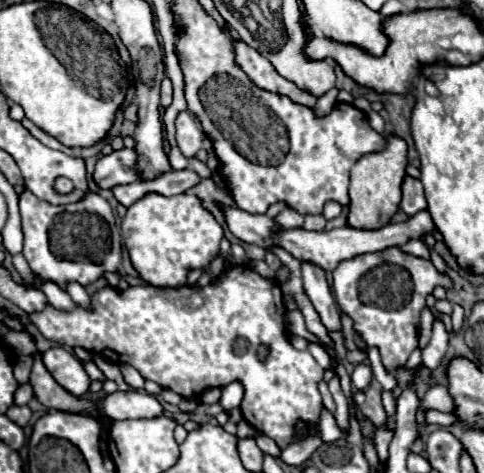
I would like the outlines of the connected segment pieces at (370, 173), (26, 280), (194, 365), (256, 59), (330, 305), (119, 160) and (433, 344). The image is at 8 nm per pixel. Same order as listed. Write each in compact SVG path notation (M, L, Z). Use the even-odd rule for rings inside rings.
M391 136L387 140L387 148L375 154L367 154L355 162L351 170L351 186L349 186L349 216L347 226L359 230L379 230L399 210L401 202L401 182L407 166L407 144L399 136Z
M15 254L15 256L13 256L13 266L15 266L15 270L21 274L22 284L29 287L29 284L32 282L32 275L25 256L23 256L23 254Z
M235 266L227 270L219 282L213 280L205 288L155 288L155 286L131 286L125 292L117 292L115 288L103 288L93 298L93 312L87 312L81 306L75 306L71 312L55 310L51 304L43 312L31 314L31 322L39 328L39 332L67 348L81 346L85 350L93 350L95 354L105 356L115 364L131 364L145 380L153 380L163 388L169 388L185 398L199 396L205 388L223 386L223 382L239 380L245 386L243 396L243 418L253 424L253 428L277 442L279 448L289 446L299 438L297 424L307 424L307 434L317 432L319 416L321 416L321 394L317 390L319 380L323 380L323 368L315 362L315 358L305 350L299 352L291 346L287 328L285 328L285 304L283 292L275 280L263 278L255 270L247 266ZM259 346L267 346L269 354L265 360L259 360Z
M233 42L235 46L235 60L237 64L247 72L247 76L263 90L275 92L275 94L283 94L287 98L291 98L295 104L303 104L313 108L317 98L301 92L293 82L285 80L283 76L277 74L277 70L269 64L269 60L265 60L257 50L249 48L245 42Z
M309 262L301 264L301 272L303 272L305 292L309 300L313 300L313 308L317 308L317 314L321 316L321 324L327 328L327 332L341 332L337 304L331 296L325 272Z
M129 148L111 152L109 156L101 156L93 172L95 184L103 190L111 190L119 184L131 184L139 178L141 174L137 172L137 152Z
M435 320L431 342L423 350L423 364L425 364L425 368L435 370L443 362L443 358L447 354L447 344L449 344L449 334L447 334L443 322Z

